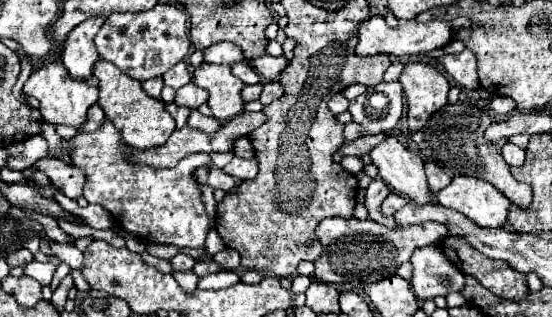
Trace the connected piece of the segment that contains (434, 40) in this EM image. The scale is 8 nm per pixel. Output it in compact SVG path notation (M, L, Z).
M370 16L366 24L358 26L358 44L354 54L356 56L374 56L374 54L394 54L394 56L414 56L414 54L428 54L436 48L444 48L452 40L452 28L446 20L430 20L420 24L416 20L400 20L396 28L388 28L380 16Z

